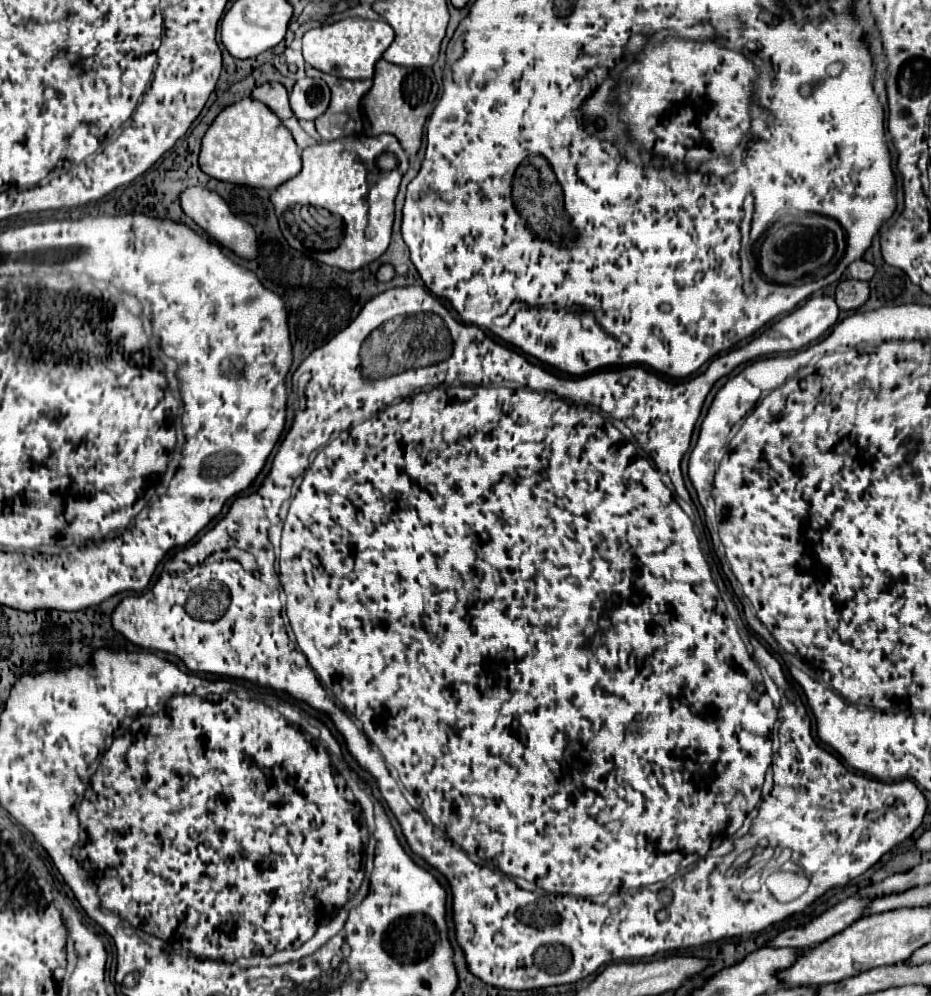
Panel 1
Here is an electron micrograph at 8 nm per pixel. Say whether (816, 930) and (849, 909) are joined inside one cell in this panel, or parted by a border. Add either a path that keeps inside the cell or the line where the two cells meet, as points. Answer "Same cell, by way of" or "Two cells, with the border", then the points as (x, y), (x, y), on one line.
Same cell, by way of (845, 909)

